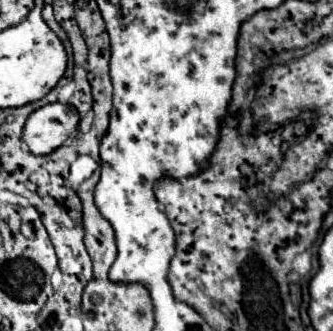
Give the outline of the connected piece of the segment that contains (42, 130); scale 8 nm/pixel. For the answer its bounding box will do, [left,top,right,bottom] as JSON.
[22,103,80,155]

